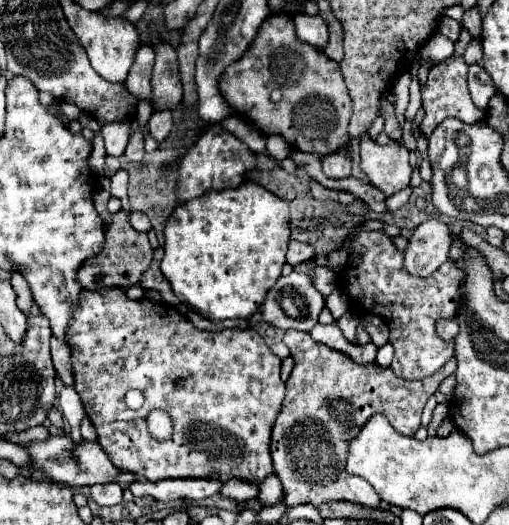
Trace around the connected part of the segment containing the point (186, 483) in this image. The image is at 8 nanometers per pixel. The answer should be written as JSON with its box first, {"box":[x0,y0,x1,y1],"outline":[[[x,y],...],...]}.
{"box":[128,479,222,501],"outline":[[[166,479],[158,483],[134,483],[128,485],[128,489],[136,495],[152,495],[158,501],[172,501],[172,499],[206,499],[222,489],[222,481],[218,479]]]}

